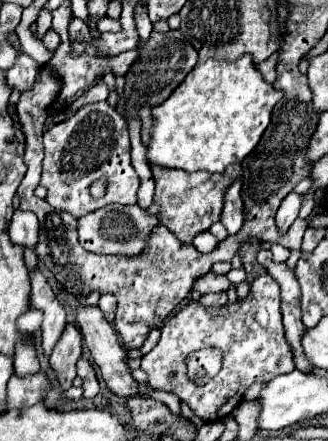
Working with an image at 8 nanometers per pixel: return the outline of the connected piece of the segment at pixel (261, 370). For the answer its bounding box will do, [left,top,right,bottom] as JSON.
[142,273,296,423]

